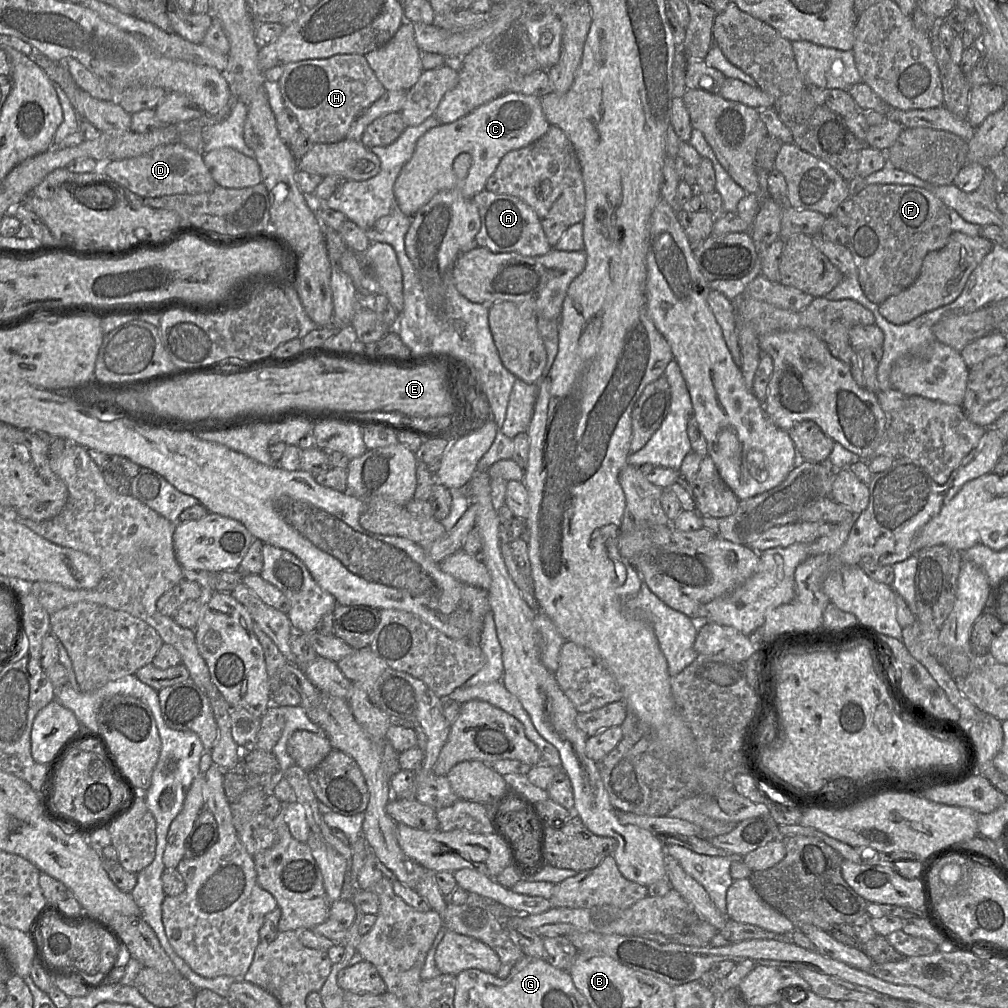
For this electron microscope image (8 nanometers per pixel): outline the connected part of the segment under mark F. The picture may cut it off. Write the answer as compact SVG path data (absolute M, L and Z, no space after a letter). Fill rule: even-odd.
M869 184L853 195L851 219L846 227L847 248L851 251L858 270L858 281L867 298L876 305L910 287L918 278L925 256L942 249L951 234L949 208L930 191L897 184Z

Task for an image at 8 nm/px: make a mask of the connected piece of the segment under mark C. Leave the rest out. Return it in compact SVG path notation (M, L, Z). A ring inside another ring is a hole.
M509 92L454 122L430 129L418 139L411 159L404 165L394 183L394 196L400 210L413 217L434 195L457 187L453 163L464 152L471 155L472 164L459 189L465 198L473 199L486 189L488 178L495 172L504 155L537 141L549 127L541 97Z

